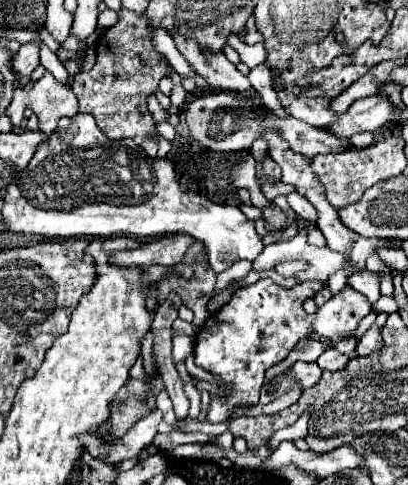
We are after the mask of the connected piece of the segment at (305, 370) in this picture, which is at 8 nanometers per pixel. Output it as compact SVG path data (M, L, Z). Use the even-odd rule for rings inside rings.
M296 362L282 376L290 378L292 382L296 382L300 386L300 390L308 390L308 388L312 388L320 380L320 374L322 374L322 370L318 368L316 362L312 362L312 364Z

